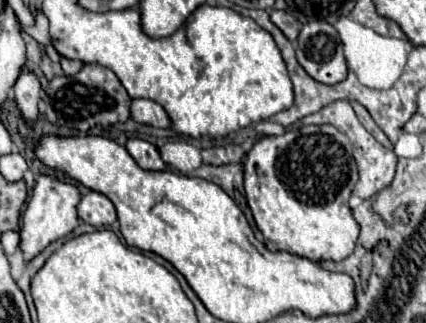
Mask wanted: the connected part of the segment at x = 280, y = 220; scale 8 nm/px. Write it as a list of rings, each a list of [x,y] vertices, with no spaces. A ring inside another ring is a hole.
[[[331,124],[311,128],[291,128],[283,136],[265,136],[247,152],[247,202],[271,252],[285,250],[313,262],[339,262],[355,250],[359,236],[359,224],[347,204],[357,182],[357,166],[345,134]]]

